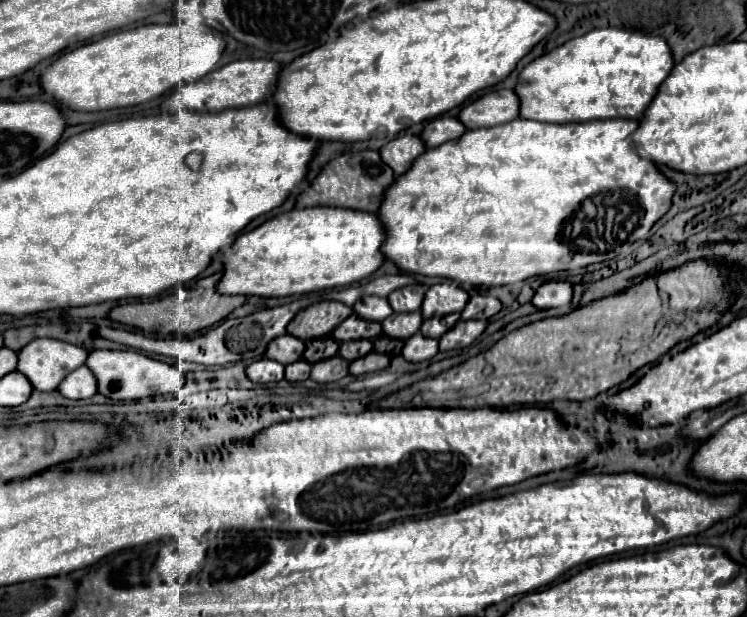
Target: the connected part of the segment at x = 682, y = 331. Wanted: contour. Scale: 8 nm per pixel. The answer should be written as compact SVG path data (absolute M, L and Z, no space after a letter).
M695 260L685 266L647 278L639 286L629 288L617 296L609 296L591 302L561 318L547 318L541 322L527 324L505 338L501 338L491 350L469 358L467 362L423 382L417 382L385 400L379 400L377 408L485 408L485 406L509 406L509 404L535 404L551 400L589 400L597 394L621 384L631 376L633 370L655 362L673 348L679 340L695 336L709 328L731 304L729 294L723 290L725 274L713 260Z

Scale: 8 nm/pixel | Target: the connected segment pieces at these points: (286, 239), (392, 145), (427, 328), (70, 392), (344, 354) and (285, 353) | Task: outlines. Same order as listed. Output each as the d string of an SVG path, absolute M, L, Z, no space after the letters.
M329 206L291 210L241 234L233 242L231 250L223 254L223 276L217 284L217 292L227 296L241 294L261 298L283 298L293 294L309 294L319 290L331 290L337 286L347 286L371 276L385 262L385 256L381 254L383 240L385 230L375 214Z
M405 134L405 136L399 136L391 142L387 142L379 154L383 158L383 162L387 166L391 166L391 170L395 172L395 176L401 176L409 170L409 166L413 164L413 160L417 156L421 156L425 152L425 144L417 138L417 136L411 136L411 134Z
M459 312L455 314L447 314L447 316L441 316L441 318L429 318L429 320L423 320L421 324L421 334L429 336L429 338L441 338L449 328L453 328L459 320Z
M87 366L73 370L73 374L69 374L69 378L65 378L65 382L61 382L59 392L71 400L91 398L97 392L97 382L95 382L93 372Z
M361 340L361 342L343 342L339 346L339 356L351 362L351 360L357 360L357 358L369 354L371 350L373 350L373 342L365 342L365 340Z
M285 334L285 336L275 338L273 342L269 342L265 356L275 360L275 362L281 362L283 366L287 366L287 364L293 364L293 362L301 360L303 350L305 350L303 340L291 336L291 334Z

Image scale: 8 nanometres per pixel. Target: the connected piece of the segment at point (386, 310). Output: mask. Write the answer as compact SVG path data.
M369 296L369 298L361 298L355 306L353 306L355 314L365 318L365 320L373 320L373 322L381 322L385 320L393 310L387 302L387 298L381 296Z

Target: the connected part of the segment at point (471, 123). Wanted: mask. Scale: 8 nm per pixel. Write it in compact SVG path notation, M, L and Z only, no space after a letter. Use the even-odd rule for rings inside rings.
M493 90L465 106L457 116L467 130L499 126L517 118L517 96L513 90Z

